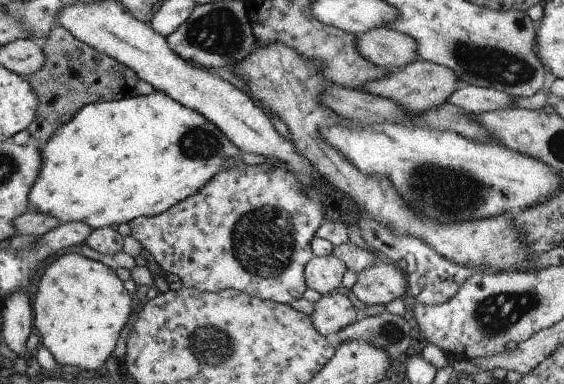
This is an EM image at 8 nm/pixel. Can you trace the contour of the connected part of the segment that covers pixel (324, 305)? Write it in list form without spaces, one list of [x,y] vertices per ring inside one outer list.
[[[335,292],[326,294],[316,302],[315,312],[310,315],[313,324],[322,335],[339,333],[363,316],[346,295]]]

